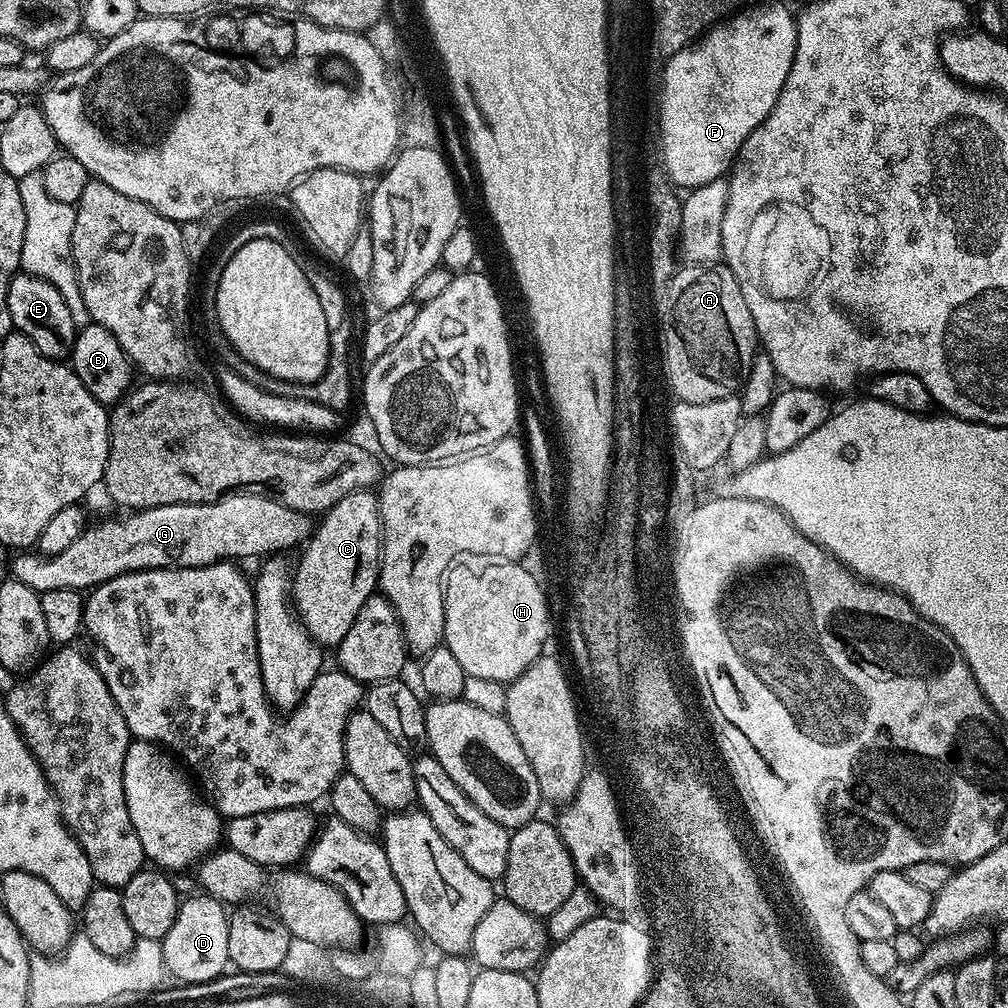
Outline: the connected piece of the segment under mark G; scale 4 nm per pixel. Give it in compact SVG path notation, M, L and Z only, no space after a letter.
M234 492L221 500L205 504L171 504L142 508L131 514L124 514L121 520L104 520L101 524L85 527L84 532L62 550L62 554L41 556L39 551L24 550L12 560L11 579L25 583L36 593L46 590L91 590L98 584L105 584L110 578L124 572L142 572L145 568L197 568L217 564L220 560L240 558L236 556L260 556L282 554L286 548L299 549L308 543L314 531L314 520L309 513L290 510L282 502L253 492Z

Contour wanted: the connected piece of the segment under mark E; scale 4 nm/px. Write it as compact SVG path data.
M23 270L17 272L6 294L6 306L10 306L13 329L30 338L30 342L34 342L34 346L38 346L46 358L64 362L71 357L78 326L74 318L70 318L70 306L66 306L62 294L58 294L50 282Z

